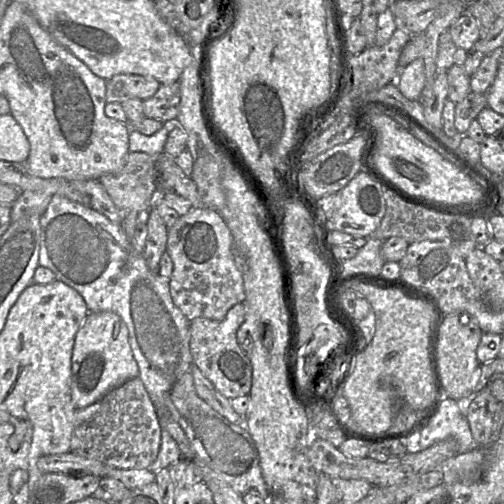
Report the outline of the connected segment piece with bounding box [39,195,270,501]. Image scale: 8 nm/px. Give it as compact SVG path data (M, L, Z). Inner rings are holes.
M54 195L41 216L40 224L39 265L50 269L57 281L75 289L85 300L89 313L113 312L122 318L128 328L129 343L138 364L139 378L162 423L159 453L148 470L157 474L183 458L176 441L166 429L168 420L173 419L184 431L196 457L228 483L235 492L241 496L249 493L269 501L270 493L262 475L258 450L250 433L229 422L196 393L191 373L193 358L189 348L190 320L174 305L169 290L169 278L153 273L148 268L142 253L136 252L133 248L121 224L111 222L90 206Z

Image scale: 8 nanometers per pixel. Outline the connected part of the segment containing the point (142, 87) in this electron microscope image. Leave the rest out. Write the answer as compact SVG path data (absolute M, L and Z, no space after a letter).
M118 74L106 80L106 101L121 104L132 98L146 100L159 89L153 77L136 74Z

